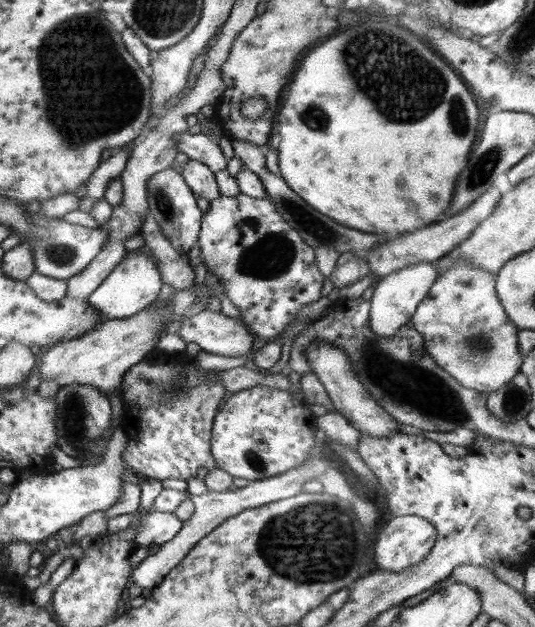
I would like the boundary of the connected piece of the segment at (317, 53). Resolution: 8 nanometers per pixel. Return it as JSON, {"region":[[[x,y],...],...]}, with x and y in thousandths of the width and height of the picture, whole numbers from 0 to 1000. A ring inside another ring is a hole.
{"region":[[[731,37],[664,40],[664,43],[578,78],[546,118],[529,148],[514,191],[520,196],[518,209],[523,215],[520,268],[544,305],[559,311],[574,327],[581,327],[596,340],[619,346],[622,352],[630,352],[645,362],[671,365],[682,372],[701,372],[701,375],[750,375],[750,372],[791,365],[791,362],[821,354],[828,348],[836,349],[847,341],[837,333],[843,330],[852,285],[875,260],[880,231],[884,231],[884,225],[892,219],[888,212],[895,206],[892,161],[880,152],[871,132],[847,116],[847,110],[839,110],[828,94],[821,94],[802,75],[794,75],[794,69],[787,69],[761,46],[750,46]]]}

